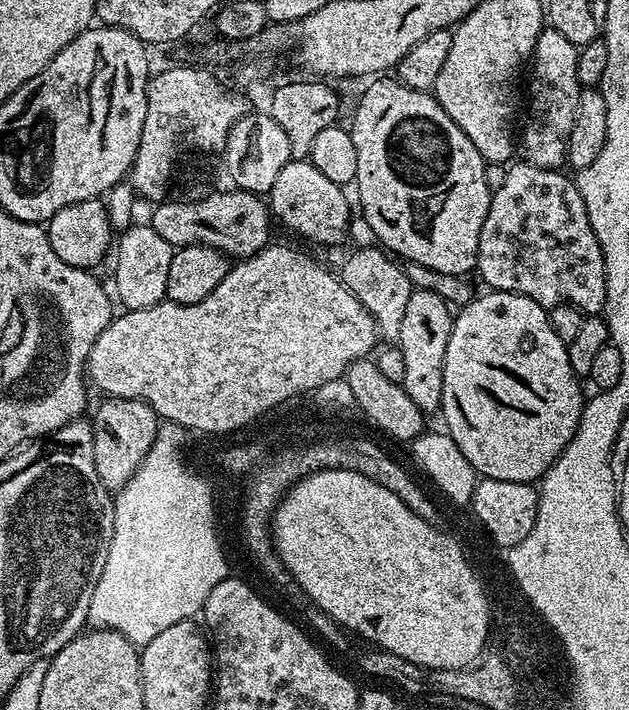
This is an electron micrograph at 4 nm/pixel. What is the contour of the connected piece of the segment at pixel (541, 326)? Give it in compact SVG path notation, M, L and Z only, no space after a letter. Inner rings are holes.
M485 291L485 296L477 295L472 301L463 305L455 313L452 329L450 330L450 342L446 342L446 358L442 370L442 398L440 408L444 412L443 427L449 436L452 436L458 448L469 460L470 466L475 468L481 477L489 480L501 480L502 482L522 482L532 484L539 481L549 466L559 458L562 450L574 438L576 427L580 421L580 415L586 403L586 392L580 389L581 377L570 366L568 357L568 345L554 334L554 326L550 326L548 309L543 308L538 302L534 302L525 296L519 296L517 292Z

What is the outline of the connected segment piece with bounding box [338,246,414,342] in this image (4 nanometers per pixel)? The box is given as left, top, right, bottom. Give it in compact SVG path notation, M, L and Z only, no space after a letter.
M383 247L360 248L352 252L338 269L338 275L346 287L366 306L366 310L376 320L376 331L385 341L396 342L402 330L402 314L406 314L406 302L410 302L413 292L410 278L406 278L403 267Z

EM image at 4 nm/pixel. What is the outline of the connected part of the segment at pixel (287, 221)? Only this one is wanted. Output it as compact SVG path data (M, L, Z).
M291 159L286 166L282 166L278 179L274 181L270 193L270 211L290 231L316 244L340 244L347 238L348 223L352 220L348 196L344 192L347 191L341 185L330 182L322 170L315 168L311 159Z

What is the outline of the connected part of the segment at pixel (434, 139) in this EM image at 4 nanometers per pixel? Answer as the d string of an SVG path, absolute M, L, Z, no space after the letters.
M376 78L369 83L373 84L361 94L350 123L354 150L358 150L354 189L360 195L364 220L381 240L377 241L401 261L430 266L438 274L468 276L476 268L482 222L486 222L492 201L488 176L484 173L486 161L478 154L474 142L458 130L454 118L442 110L431 91L414 90L396 78L384 79L388 78Z

